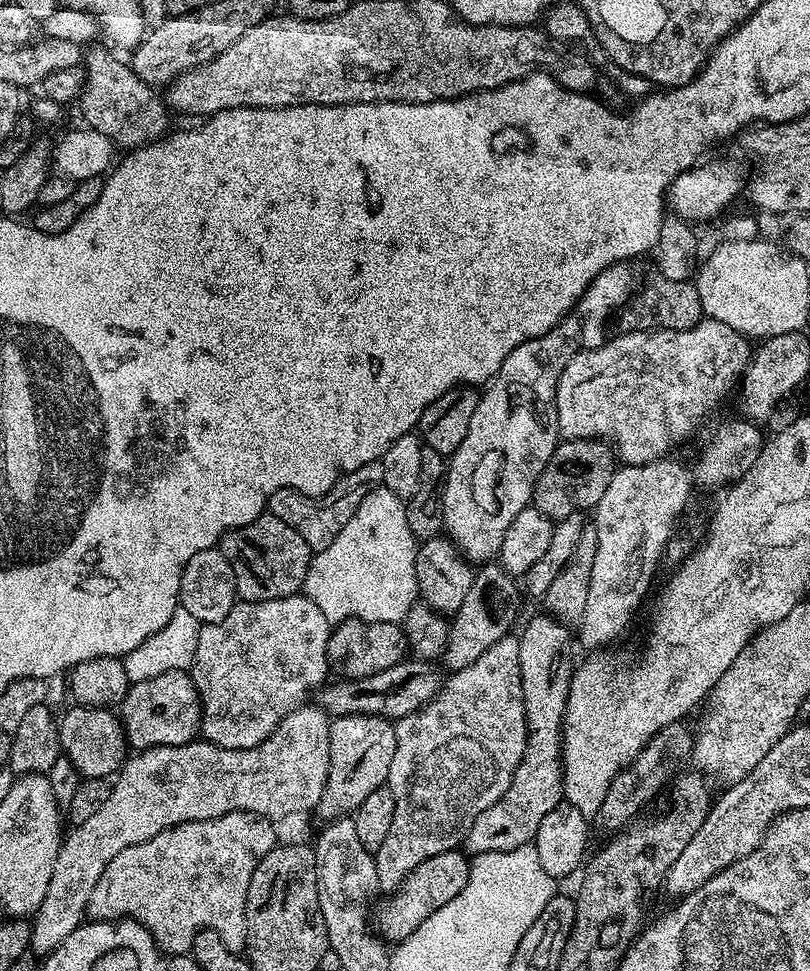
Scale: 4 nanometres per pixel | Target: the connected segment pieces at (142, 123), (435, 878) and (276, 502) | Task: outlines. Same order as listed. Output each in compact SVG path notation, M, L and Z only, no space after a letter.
M89 47L86 52L86 79L78 101L83 123L112 140L117 149L143 148L145 144L164 139L169 131L170 112L161 97L160 100L156 97L157 89L138 79L131 67L116 57L119 55L115 51L96 47Z
M453 850L434 854L434 858L426 858L405 879L403 884L391 893L390 898L384 898L380 909L374 912L374 928L381 940L385 942L399 942L410 938L434 910L442 910L450 898L458 898L462 894L462 886L466 886L468 866L470 860L463 851Z
M377 459L369 464L361 464L359 470L351 472L349 476L343 476L339 484L334 485L324 496L304 496L294 488L278 490L273 496L268 497L267 511L282 518L282 522L294 526L294 530L298 530L298 534L306 538L313 553L318 553L326 550L326 546L330 546L330 542L338 538L340 531L350 522L354 510L358 510L362 498L366 498L370 490L381 487L383 483L382 466Z

